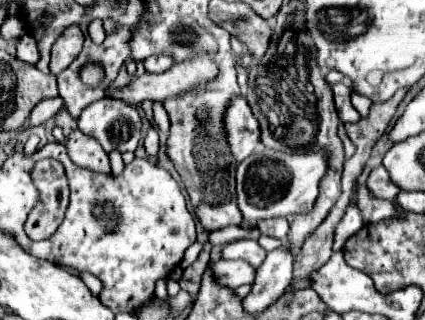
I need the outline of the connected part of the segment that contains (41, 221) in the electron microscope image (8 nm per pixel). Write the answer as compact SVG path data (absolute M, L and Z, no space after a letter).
M52 159L38 161L30 175L40 193L40 199L26 219L28 235L34 235L34 239L48 239L64 221L70 193L68 181L62 163Z

